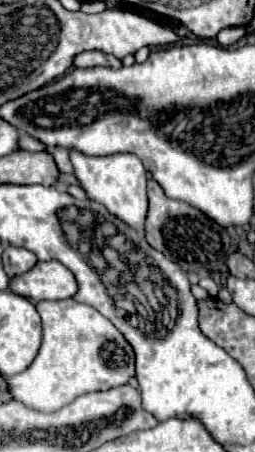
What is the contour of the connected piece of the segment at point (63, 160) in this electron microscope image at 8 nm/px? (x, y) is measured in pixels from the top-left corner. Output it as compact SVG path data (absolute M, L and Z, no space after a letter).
M55 147L53 149L53 159L55 159L55 165L61 173L73 173L73 165L69 161L69 153L65 147Z

